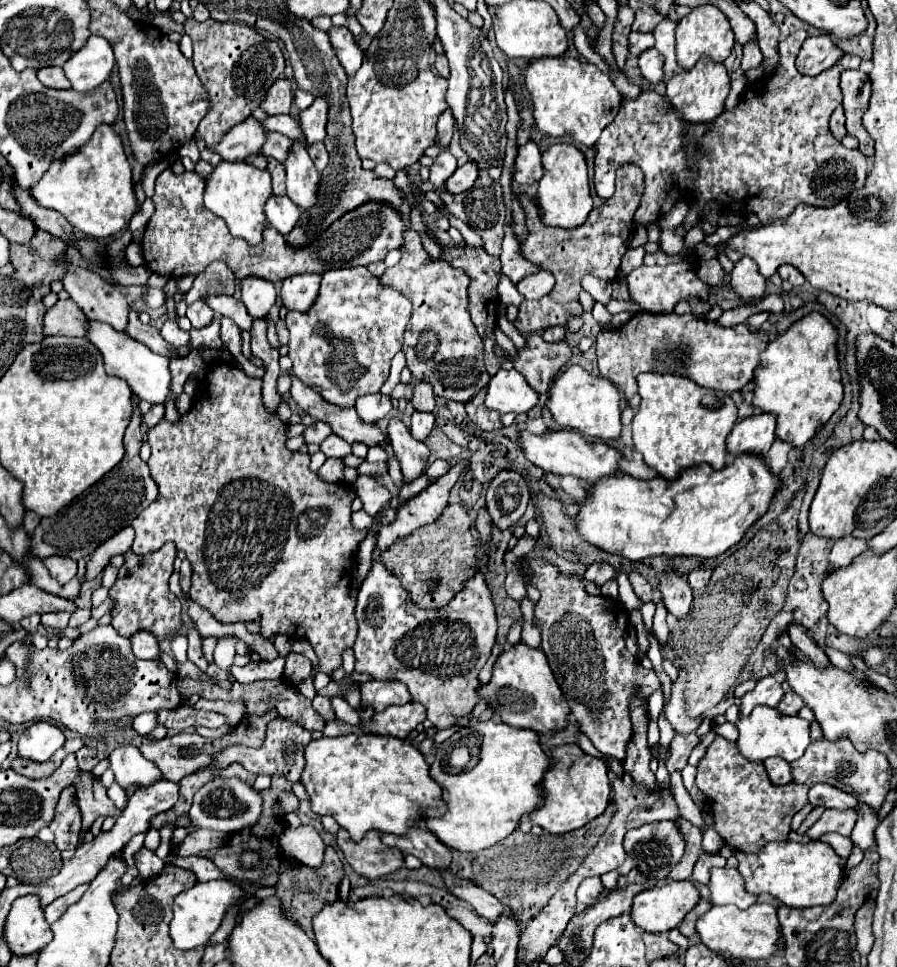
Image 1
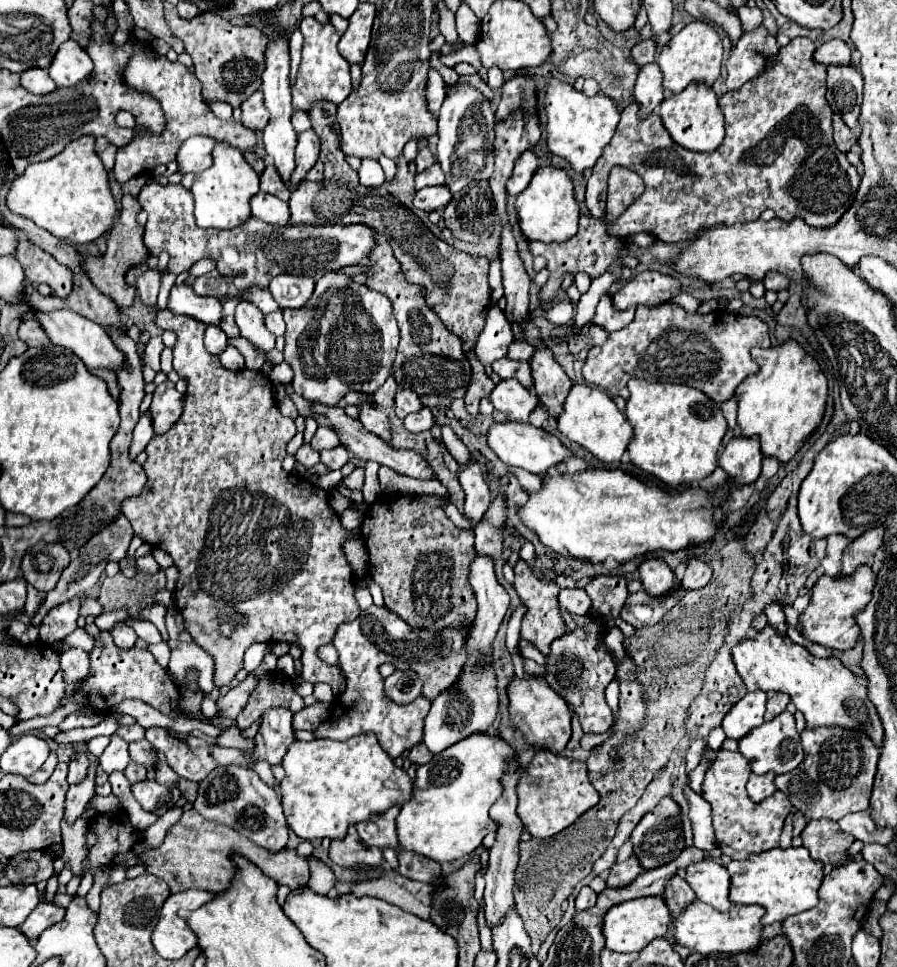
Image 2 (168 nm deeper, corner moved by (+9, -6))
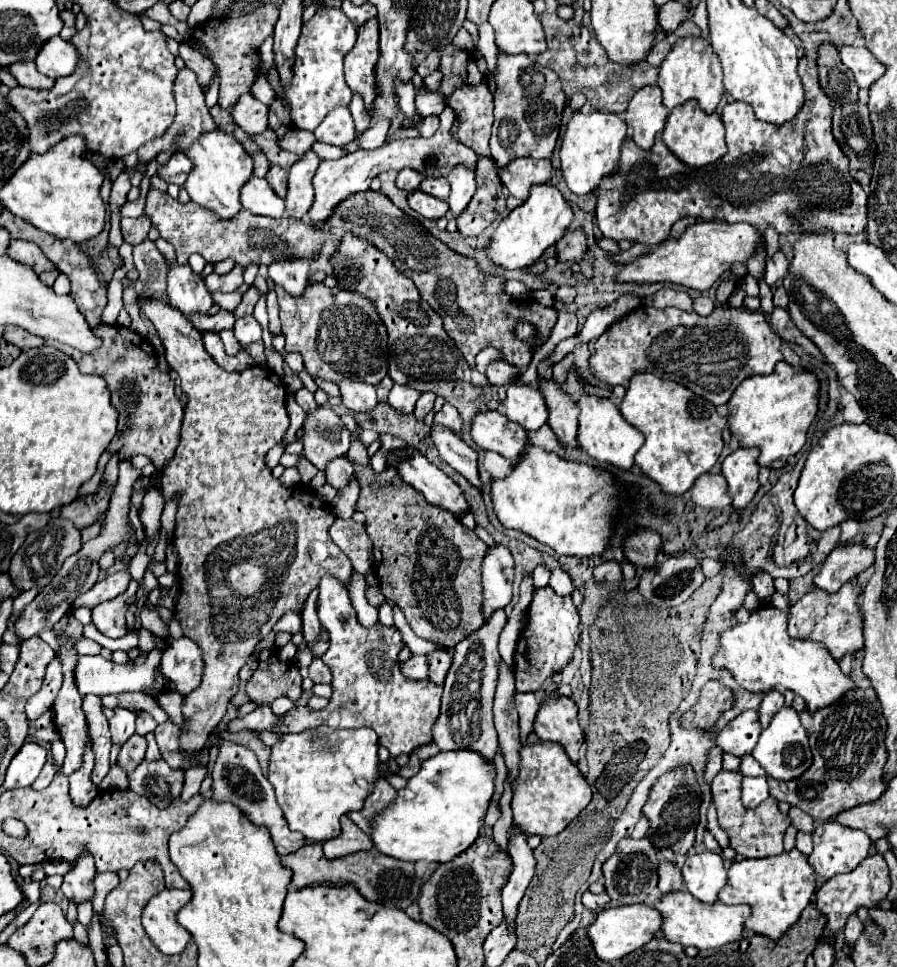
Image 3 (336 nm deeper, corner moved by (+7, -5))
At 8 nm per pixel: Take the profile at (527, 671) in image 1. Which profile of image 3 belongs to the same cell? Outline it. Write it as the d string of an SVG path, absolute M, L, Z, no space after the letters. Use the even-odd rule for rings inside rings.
M546 696L540 702L534 734L538 740L560 744L572 762L578 760L578 750L584 740L584 730L578 724L578 708L566 696Z

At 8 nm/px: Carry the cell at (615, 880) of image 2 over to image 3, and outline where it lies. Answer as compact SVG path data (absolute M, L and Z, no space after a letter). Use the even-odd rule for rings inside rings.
M648 838L642 840L620 840L616 852L604 862L604 886L612 902L620 904L638 904L646 902L648 896L656 890L658 884L658 858L656 858L656 848Z

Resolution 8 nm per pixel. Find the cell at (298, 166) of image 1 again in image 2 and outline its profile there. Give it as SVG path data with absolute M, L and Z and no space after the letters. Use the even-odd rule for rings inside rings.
M276 37L266 47L266 67L262 73L262 93L264 93L264 105L270 113L270 123L264 129L262 143L266 147L266 153L272 155L272 161L282 175L284 183L290 181L290 173L294 171L294 141L296 131L290 123L292 119L292 97L290 97L290 53L288 53L288 39Z

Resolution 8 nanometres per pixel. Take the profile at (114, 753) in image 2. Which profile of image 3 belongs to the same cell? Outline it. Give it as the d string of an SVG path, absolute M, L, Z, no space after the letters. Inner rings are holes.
M116 708L114 718L110 720L110 734L112 734L112 744L122 746L132 734L134 734L134 720L136 714L126 710L126 708Z

